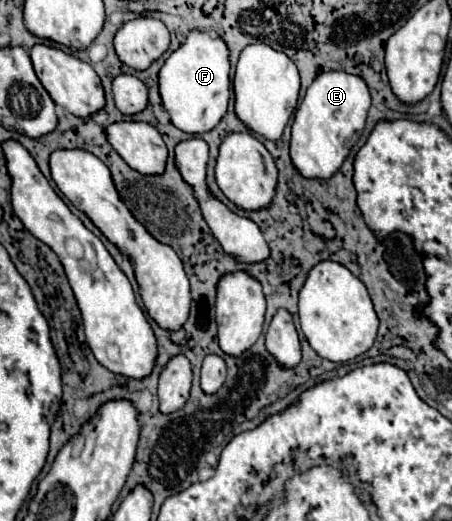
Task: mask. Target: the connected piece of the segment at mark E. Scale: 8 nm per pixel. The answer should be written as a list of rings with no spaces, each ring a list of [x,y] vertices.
[[[343,71],[321,73],[307,89],[291,127],[291,159],[299,173],[309,179],[329,179],[343,165],[361,135],[369,107],[371,93],[363,77]]]

